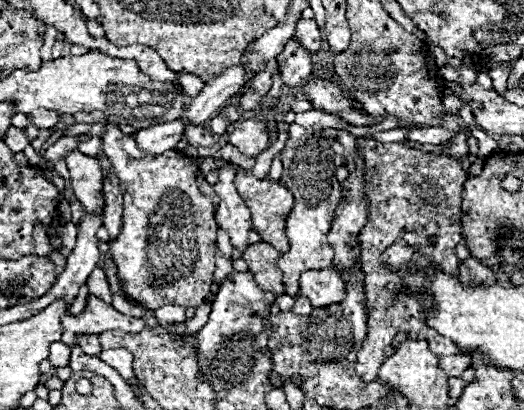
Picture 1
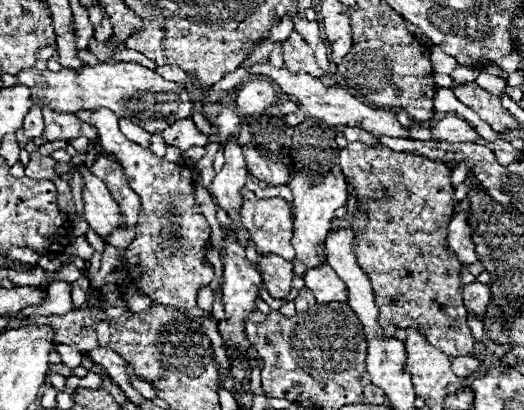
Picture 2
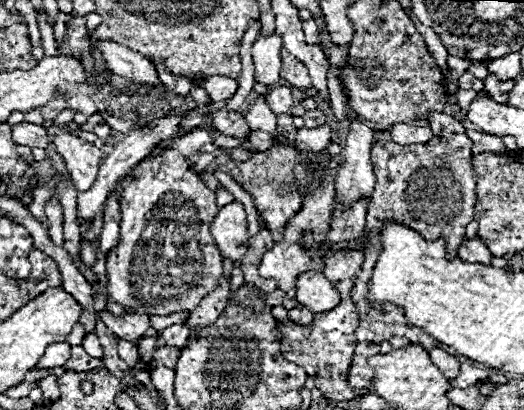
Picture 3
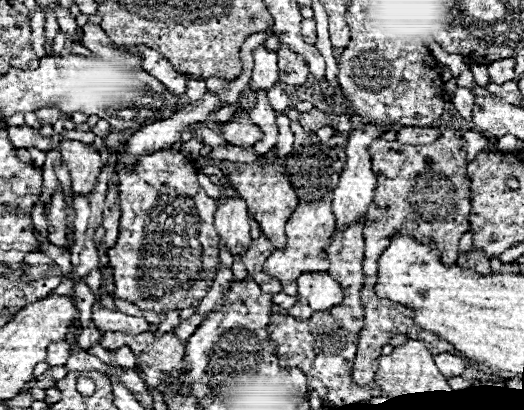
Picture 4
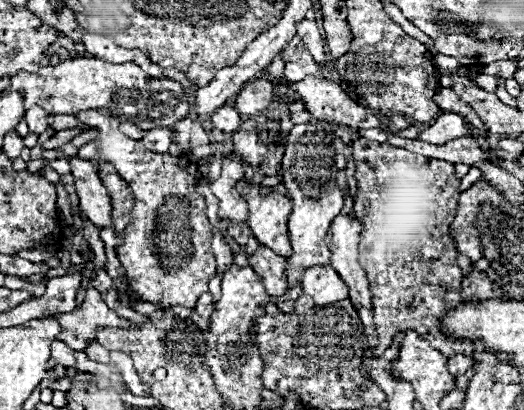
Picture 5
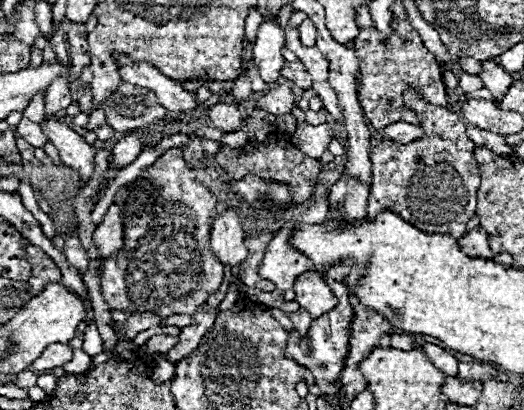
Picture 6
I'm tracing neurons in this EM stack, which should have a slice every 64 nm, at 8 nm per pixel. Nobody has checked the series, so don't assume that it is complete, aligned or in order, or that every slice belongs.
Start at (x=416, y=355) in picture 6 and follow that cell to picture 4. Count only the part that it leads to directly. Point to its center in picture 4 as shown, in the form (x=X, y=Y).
(x=409, y=375)

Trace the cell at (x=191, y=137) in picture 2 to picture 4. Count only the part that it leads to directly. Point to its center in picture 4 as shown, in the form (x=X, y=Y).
(x=212, y=138)

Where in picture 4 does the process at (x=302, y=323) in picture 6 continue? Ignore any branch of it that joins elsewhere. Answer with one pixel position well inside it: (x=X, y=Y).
(x=302, y=311)

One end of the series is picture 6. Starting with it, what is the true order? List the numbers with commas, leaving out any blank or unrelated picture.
6, 3, 4, 1, 5, 2

